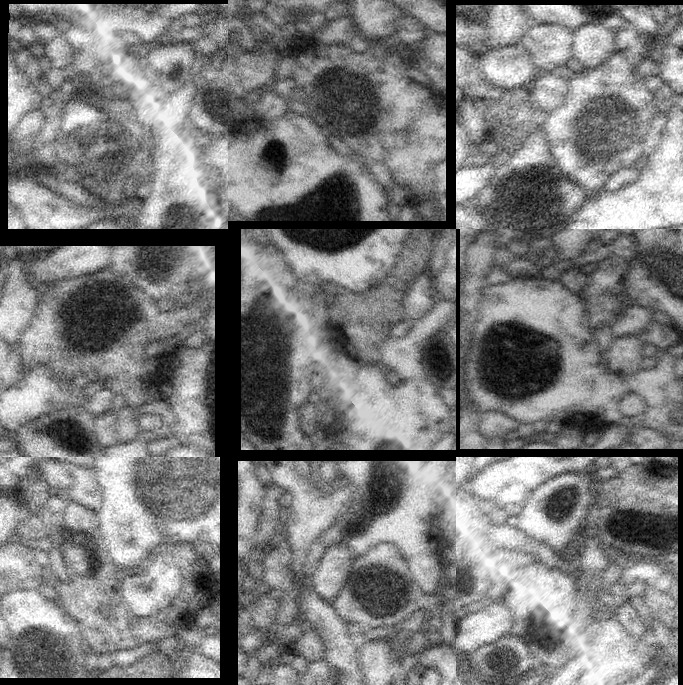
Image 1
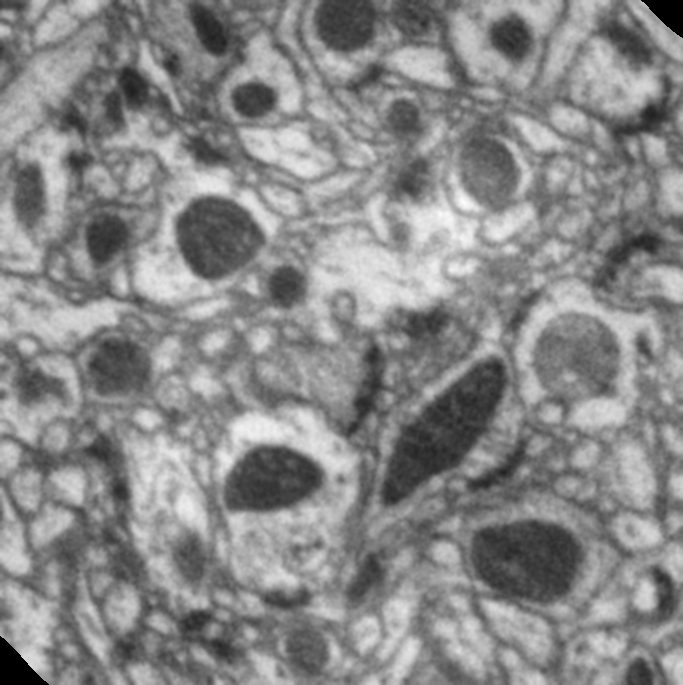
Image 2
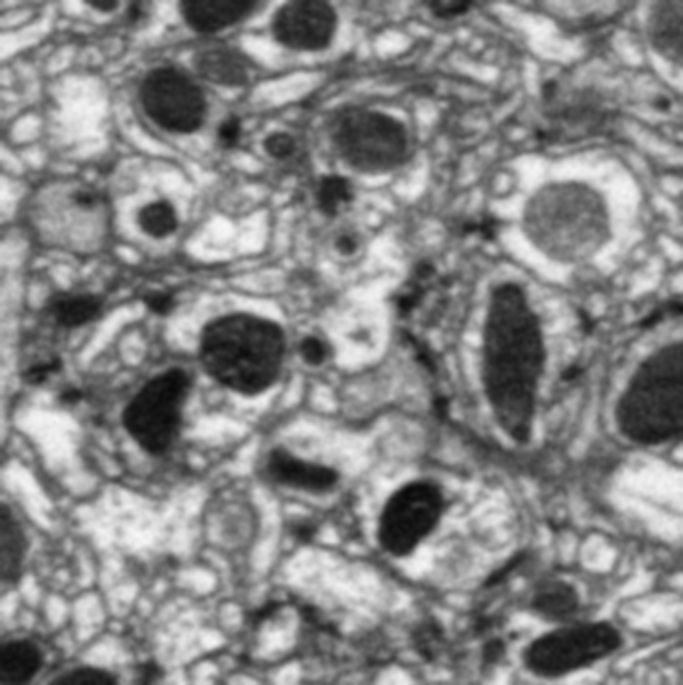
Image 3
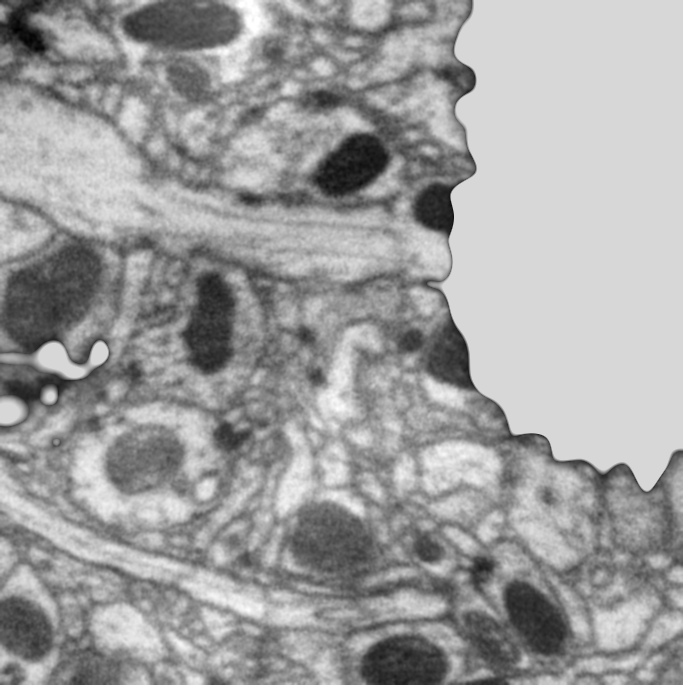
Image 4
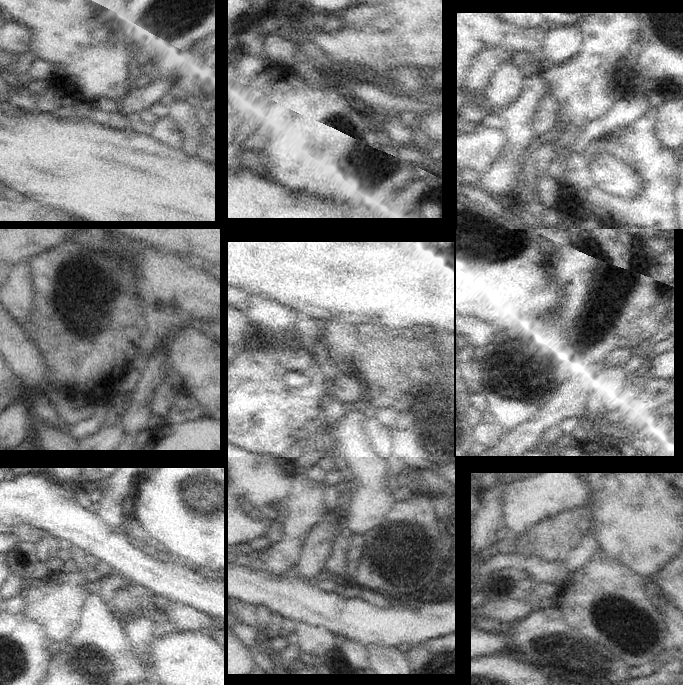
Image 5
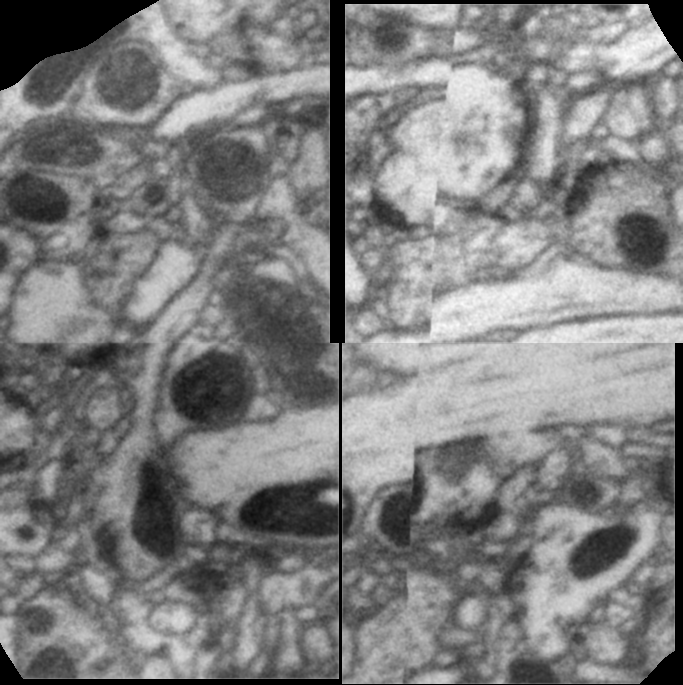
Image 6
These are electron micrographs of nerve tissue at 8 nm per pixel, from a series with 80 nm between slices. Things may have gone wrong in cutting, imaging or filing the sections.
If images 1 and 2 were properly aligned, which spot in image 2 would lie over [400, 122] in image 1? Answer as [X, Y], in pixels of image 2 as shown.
[163, 503]

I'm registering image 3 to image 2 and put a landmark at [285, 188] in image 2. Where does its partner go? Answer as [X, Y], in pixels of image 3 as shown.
[250, 272]

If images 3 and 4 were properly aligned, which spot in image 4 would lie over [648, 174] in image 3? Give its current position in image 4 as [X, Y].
[57, 505]

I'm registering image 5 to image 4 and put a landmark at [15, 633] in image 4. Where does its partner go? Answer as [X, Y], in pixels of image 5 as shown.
[82, 672]

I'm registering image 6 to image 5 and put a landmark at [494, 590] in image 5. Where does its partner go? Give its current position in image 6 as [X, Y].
[160, 187]

